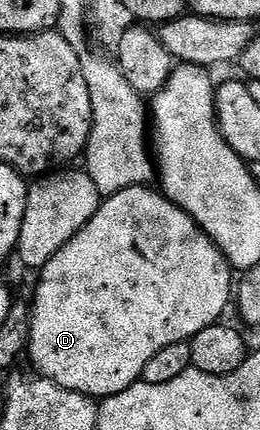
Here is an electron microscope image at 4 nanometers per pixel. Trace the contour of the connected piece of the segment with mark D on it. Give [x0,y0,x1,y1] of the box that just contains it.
[27,186,233,401]

